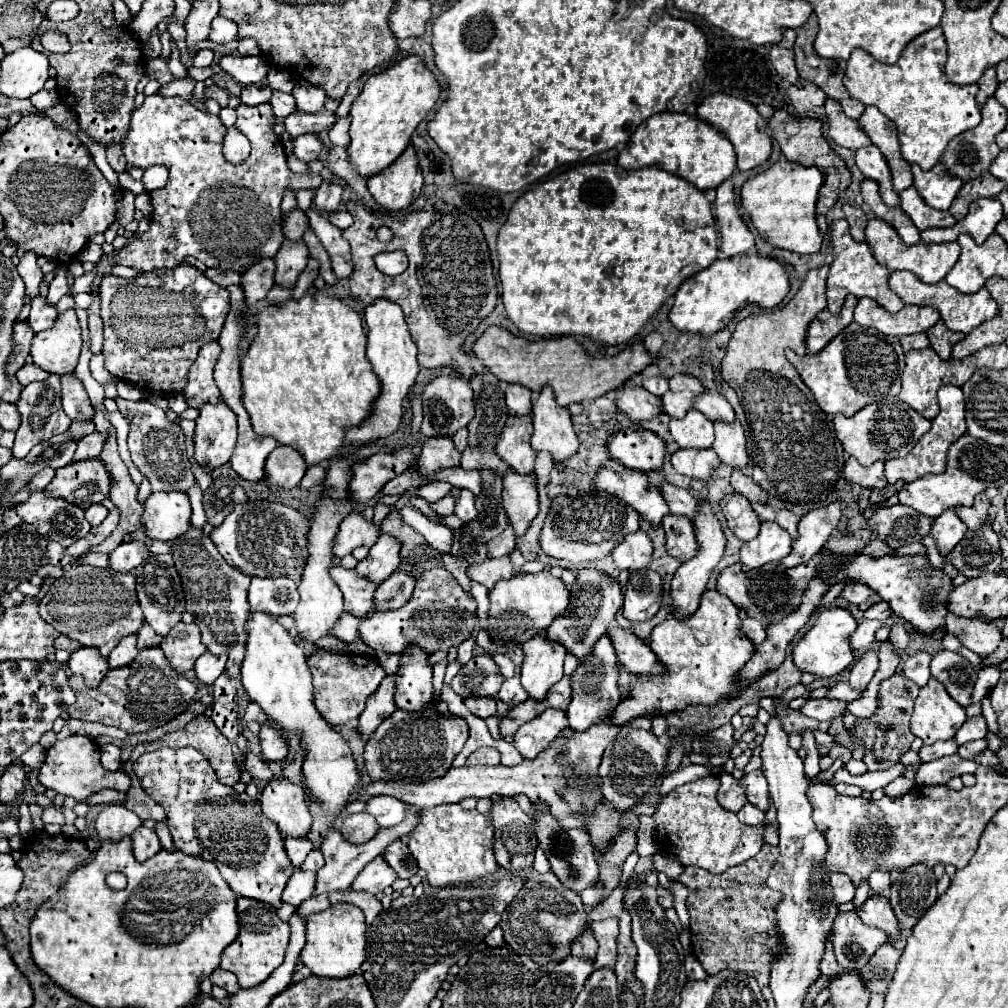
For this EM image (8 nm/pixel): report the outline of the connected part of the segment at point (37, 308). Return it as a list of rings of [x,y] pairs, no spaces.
[[[41,296],[33,298],[33,304],[31,304],[31,314],[29,314],[29,326],[35,330],[35,332],[41,332],[41,330],[47,330],[55,324],[59,312],[55,306],[49,306]]]

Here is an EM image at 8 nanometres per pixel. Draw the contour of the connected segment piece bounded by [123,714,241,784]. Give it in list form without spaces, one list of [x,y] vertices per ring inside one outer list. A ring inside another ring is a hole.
[[[205,714],[197,716],[195,720],[191,720],[183,730],[177,730],[177,732],[165,734],[163,738],[159,738],[159,740],[155,740],[155,742],[145,742],[145,744],[135,746],[135,750],[131,752],[131,758],[129,758],[129,760],[125,762],[125,766],[123,766],[125,772],[127,772],[127,774],[133,774],[131,766],[133,766],[133,762],[135,762],[141,754],[145,754],[145,752],[153,752],[153,750],[159,750],[159,748],[163,748],[163,746],[171,746],[171,748],[193,746],[193,748],[197,748],[199,752],[203,752],[203,754],[209,758],[209,762],[211,762],[211,766],[215,768],[217,778],[219,778],[221,784],[237,784],[239,778],[241,778],[241,772],[239,772],[239,768],[237,768],[237,764],[235,764],[235,756],[233,756],[233,750],[231,750],[229,740],[217,730],[217,726],[213,724],[213,720],[211,720],[209,716],[205,716]]]

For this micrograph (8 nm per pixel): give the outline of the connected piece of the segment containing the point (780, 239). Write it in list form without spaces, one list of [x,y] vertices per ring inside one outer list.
[[[785,158],[777,160],[769,170],[749,178],[741,188],[743,208],[749,212],[759,234],[775,248],[791,250],[797,254],[815,254],[821,248],[823,236],[815,220],[817,192],[823,184],[823,174],[811,166],[793,164]]]

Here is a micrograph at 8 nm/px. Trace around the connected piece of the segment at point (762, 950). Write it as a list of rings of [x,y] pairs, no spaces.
[[[765,844],[755,858],[751,858],[751,860],[739,864],[739,866],[729,868],[729,872],[709,874],[709,872],[697,868],[697,866],[687,866],[677,878],[671,878],[673,882],[681,882],[687,888],[685,904],[687,904],[687,910],[689,910],[689,916],[691,916],[691,924],[689,924],[691,950],[693,950],[695,958],[701,962],[703,970],[707,974],[717,974],[723,966],[741,970],[741,972],[753,976],[759,982],[759,986],[763,988],[765,994],[767,994],[767,986],[769,986],[771,960],[773,960],[777,946],[779,946],[779,938],[775,934],[775,904],[781,898],[781,894],[771,890],[765,884],[765,880],[767,880],[771,868],[773,868],[777,856],[779,856],[779,848]]]

